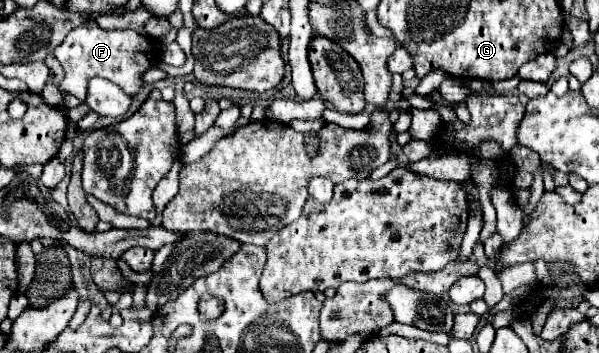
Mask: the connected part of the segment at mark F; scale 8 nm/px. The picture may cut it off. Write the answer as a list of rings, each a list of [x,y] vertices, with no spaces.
[[[95,21],[84,23],[72,30],[64,42],[56,48],[56,58],[64,68],[64,80],[60,82],[62,96],[76,96],[80,100],[86,98],[88,80],[94,76],[108,78],[110,82],[118,84],[126,94],[134,96],[140,90],[140,74],[152,66],[152,58],[156,50],[152,48],[154,42],[142,38],[131,29],[106,31],[101,29]]]

